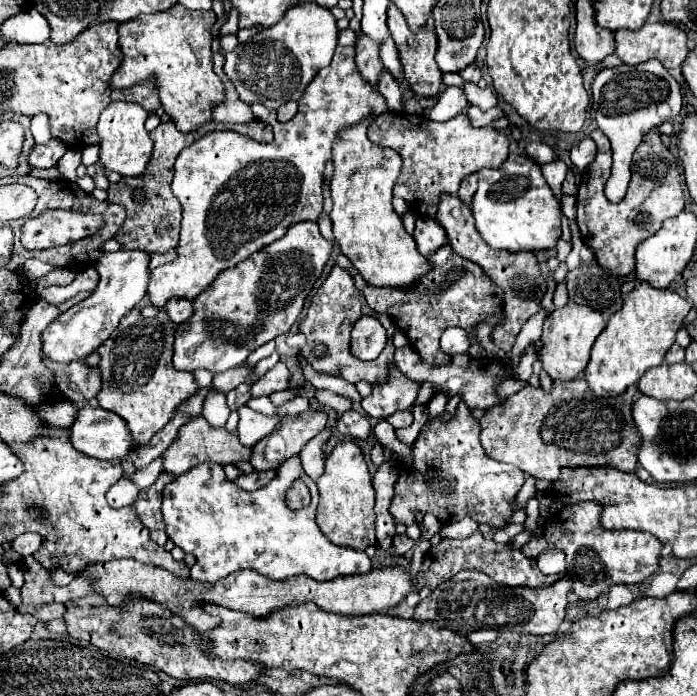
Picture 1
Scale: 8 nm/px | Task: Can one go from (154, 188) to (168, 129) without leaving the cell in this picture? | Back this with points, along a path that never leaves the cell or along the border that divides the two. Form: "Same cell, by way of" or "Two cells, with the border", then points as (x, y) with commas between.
Same cell, by way of (162, 171)

